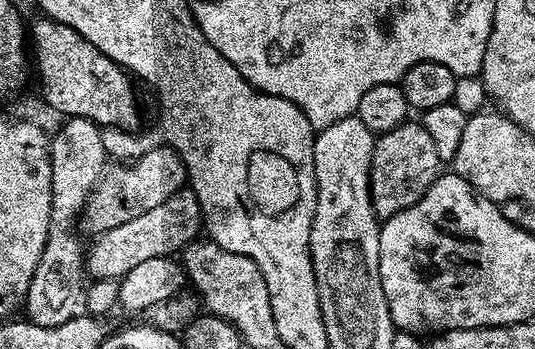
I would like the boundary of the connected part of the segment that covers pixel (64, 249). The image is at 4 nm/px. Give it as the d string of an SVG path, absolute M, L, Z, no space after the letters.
M83 117L67 118L62 124L48 143L52 179L49 235L24 298L27 320L40 327L60 326L79 312L84 299L86 272L84 247L82 249L78 239L77 220L88 195L108 165L101 126Z

